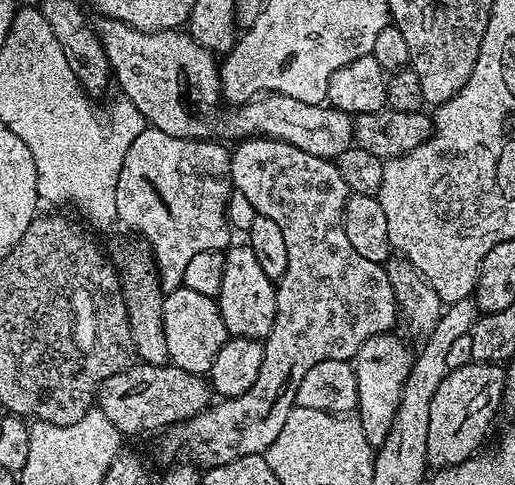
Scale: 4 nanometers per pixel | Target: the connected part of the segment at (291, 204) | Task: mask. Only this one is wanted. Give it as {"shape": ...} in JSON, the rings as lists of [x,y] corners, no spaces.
{"shape":[[[246,138],[234,146],[237,147],[232,147],[229,160],[232,189],[247,196],[258,214],[279,224],[287,244],[287,272],[283,272],[276,283],[277,315],[268,338],[263,342],[263,365],[259,367],[259,376],[255,376],[255,384],[251,384],[243,396],[214,401],[194,418],[178,422],[160,435],[163,457],[173,458],[180,450],[189,450],[199,457],[198,463],[207,468],[231,464],[231,460],[239,460],[243,456],[264,455],[265,450],[275,444],[275,436],[279,436],[287,416],[293,411],[299,384],[308,370],[323,360],[350,361],[359,348],[371,340],[371,336],[390,333],[396,327],[393,325],[399,322],[395,292],[392,291],[386,267],[359,256],[359,252],[351,248],[351,240],[347,240],[343,216],[351,191],[343,176],[339,176],[336,161],[311,156],[311,152],[303,152],[303,148],[295,148],[274,138]]]}

